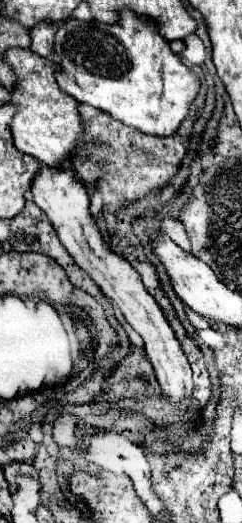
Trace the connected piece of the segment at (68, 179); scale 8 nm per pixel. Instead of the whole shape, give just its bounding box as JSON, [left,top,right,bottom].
[30,165,194,409]

